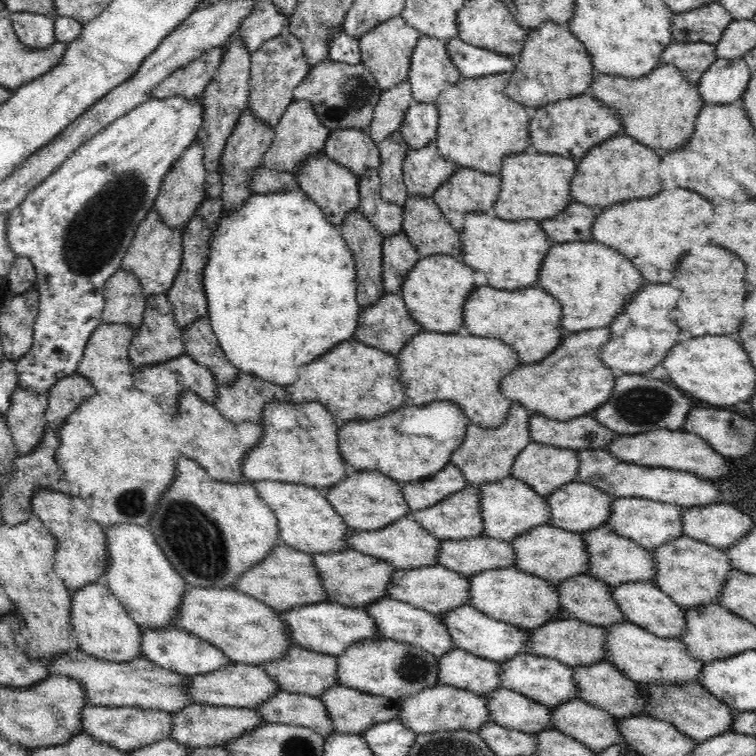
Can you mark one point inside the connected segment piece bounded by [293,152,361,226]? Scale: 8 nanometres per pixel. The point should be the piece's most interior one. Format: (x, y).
(333, 187)

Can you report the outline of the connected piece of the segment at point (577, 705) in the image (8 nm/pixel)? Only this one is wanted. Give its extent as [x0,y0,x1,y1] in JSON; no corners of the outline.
[551,699,625,752]

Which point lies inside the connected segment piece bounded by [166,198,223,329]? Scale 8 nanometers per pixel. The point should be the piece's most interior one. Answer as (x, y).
(187, 296)

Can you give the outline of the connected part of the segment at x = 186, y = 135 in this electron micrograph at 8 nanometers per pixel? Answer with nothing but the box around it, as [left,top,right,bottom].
[5,97,203,395]

